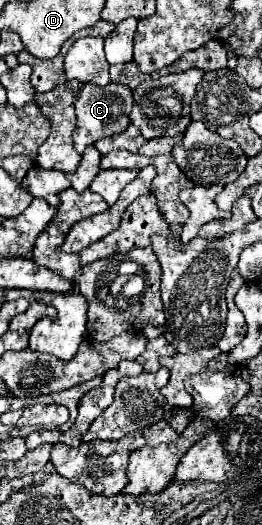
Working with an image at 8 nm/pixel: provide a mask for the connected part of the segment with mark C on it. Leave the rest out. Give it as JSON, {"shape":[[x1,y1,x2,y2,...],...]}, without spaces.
{"shape":[[86,83,86,87,80,91,74,107,76,107,76,117,78,117,78,127,72,133,72,141,74,141,74,149,78,153,84,153,84,149,88,145,94,145,94,141,122,133,128,127,128,123,130,123,128,113,132,111,132,93,124,85,110,83,106,87,98,87,94,83]]}

